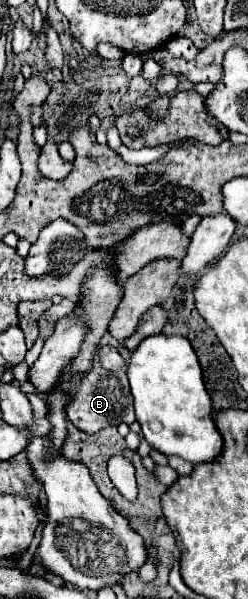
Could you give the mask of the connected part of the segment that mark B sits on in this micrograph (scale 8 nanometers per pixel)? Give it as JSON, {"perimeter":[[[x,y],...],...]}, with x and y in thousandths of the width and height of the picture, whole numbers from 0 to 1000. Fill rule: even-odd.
{"perimeter":[[[379,599],[379,616],[331,633],[331,639],[306,646],[290,673],[266,679],[274,699],[315,713],[323,720],[371,726],[435,710],[484,710],[484,706],[540,706],[540,679],[532,679],[532,656],[508,633],[508,613],[484,616],[419,616],[395,599]]]}

